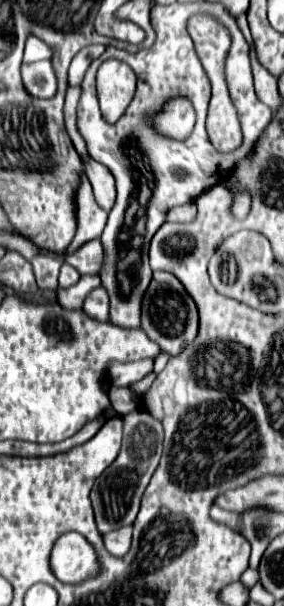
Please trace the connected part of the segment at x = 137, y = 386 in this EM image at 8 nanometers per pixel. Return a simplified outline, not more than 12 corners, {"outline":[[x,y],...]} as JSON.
{"outline":[[148,373],[144,379],[136,381],[130,389],[134,395],[142,395],[148,389],[156,373]]}

